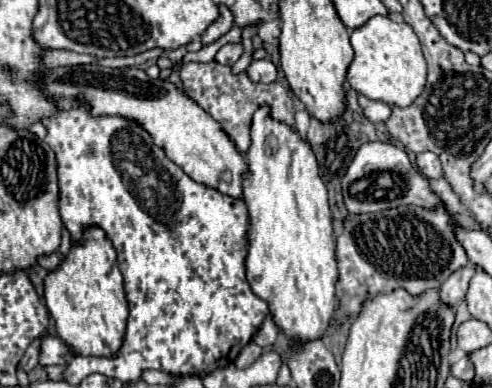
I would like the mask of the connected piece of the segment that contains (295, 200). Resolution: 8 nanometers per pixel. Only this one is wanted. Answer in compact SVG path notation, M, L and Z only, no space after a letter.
M261 106L253 114L251 146L245 154L247 172L243 180L243 200L247 204L249 228L247 228L247 280L251 290L269 304L275 324L293 342L307 342L323 338L335 312L337 296L337 262L335 262L335 238L331 228L331 210L327 204L327 188L319 176L319 164L315 160L311 144L299 136L299 132L275 120L267 106Z

